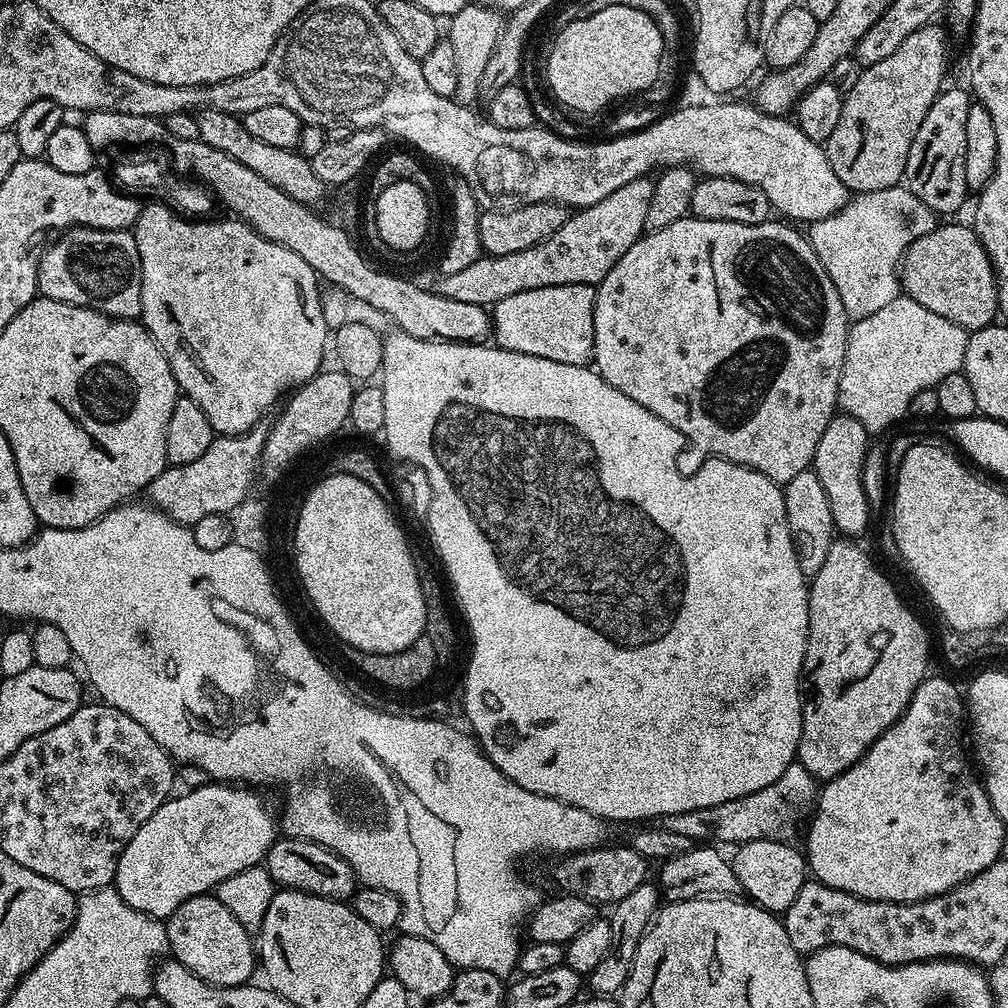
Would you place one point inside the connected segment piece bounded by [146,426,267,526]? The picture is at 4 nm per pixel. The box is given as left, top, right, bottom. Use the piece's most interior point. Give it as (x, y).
(218, 481)

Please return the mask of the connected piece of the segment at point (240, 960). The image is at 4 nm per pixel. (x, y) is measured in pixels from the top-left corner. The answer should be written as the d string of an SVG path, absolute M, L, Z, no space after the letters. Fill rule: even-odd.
M216 894L195 896L186 902L182 902L182 906L178 906L178 910L174 910L174 914L169 916L166 921L166 935L174 959L182 962L182 966L186 966L186 970L198 974L198 978L202 978L208 984L233 988L239 984L249 983L253 979L252 971L257 971L258 952L254 947L253 933L242 926L239 915L233 909L231 912L216 897Z

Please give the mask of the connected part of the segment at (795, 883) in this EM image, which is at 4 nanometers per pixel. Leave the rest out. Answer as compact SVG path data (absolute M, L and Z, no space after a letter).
M751 840L739 845L730 856L734 874L740 883L740 892L751 903L773 914L783 914L798 898L806 879L806 856L803 851L791 848L791 843L782 840Z

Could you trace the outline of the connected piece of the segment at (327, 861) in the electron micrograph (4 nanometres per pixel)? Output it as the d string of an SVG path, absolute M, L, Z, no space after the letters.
M277 838L270 846L268 855L262 861L272 875L272 883L281 889L293 888L299 892L309 892L315 896L325 896L331 900L351 901L358 881L354 870L338 854L309 840Z

